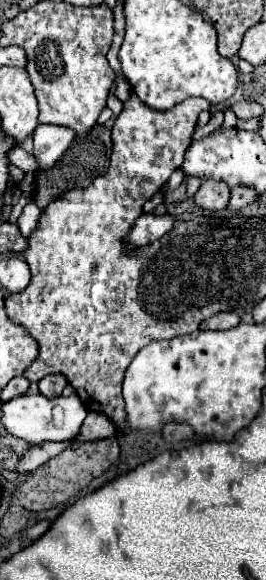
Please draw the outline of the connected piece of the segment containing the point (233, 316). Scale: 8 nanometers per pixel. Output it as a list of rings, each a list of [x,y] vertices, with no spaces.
[[[217,313],[211,319],[205,319],[201,323],[201,329],[233,329],[239,325],[241,317],[237,313]]]

